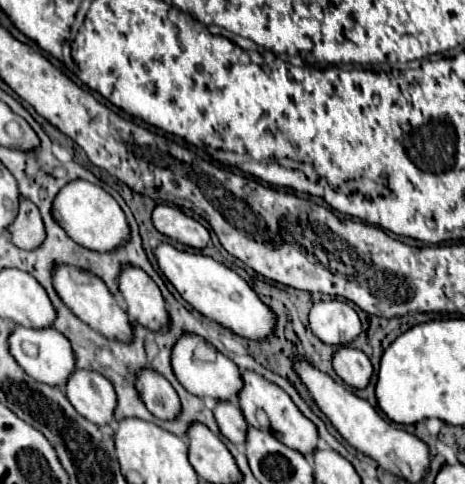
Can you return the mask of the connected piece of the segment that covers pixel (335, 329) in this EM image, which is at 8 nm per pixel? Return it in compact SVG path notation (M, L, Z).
M320 301L310 311L310 329L326 345L344 345L362 331L358 313L344 301Z

